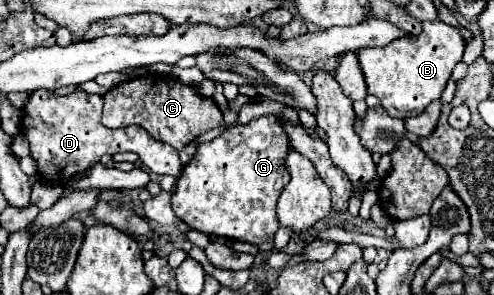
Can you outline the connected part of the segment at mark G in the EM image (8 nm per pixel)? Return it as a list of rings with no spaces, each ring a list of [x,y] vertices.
[[[264,115],[248,125],[234,125],[210,143],[202,143],[194,157],[184,165],[184,171],[176,183],[176,193],[172,195],[174,213],[190,227],[208,235],[226,237],[232,241],[252,243],[260,251],[274,249],[276,233],[276,203],[286,187],[290,175],[284,165],[288,155],[288,137],[274,115]]]

